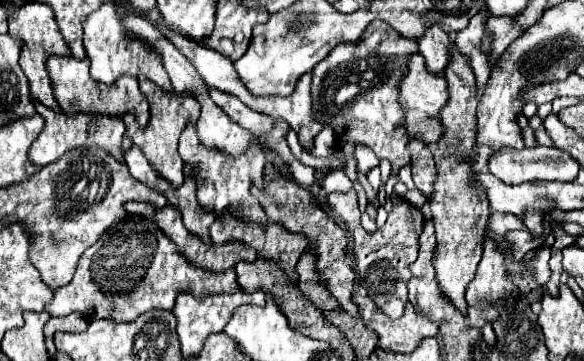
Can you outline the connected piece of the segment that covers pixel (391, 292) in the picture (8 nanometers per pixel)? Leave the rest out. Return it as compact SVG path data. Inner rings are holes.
M350 189L346 193L330 193L326 197L326 203L334 211L334 215L338 215L344 221L346 229L352 235L354 259L356 259L354 271L358 275L358 283L368 291L368 297L376 303L376 307L384 315L388 315L392 319L402 317L404 305L408 301L406 283L412 277L410 265L418 257L419 237L422 225L424 225L424 215L414 205L410 205L402 199L396 199L392 215L388 217L386 225L382 229L376 229L374 233L368 233L360 225L360 211L358 211L358 203L354 197L354 189ZM396 291L398 291L398 295L396 295Z

